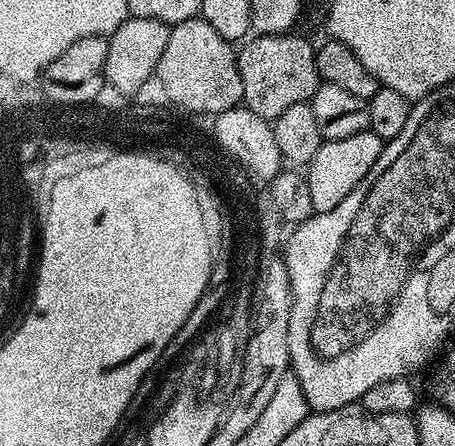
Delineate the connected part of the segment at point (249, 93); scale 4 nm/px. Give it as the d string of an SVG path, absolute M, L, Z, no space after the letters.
M292 31L266 33L253 36L239 46L236 66L238 75L242 75L243 104L263 121L275 121L282 111L286 111L286 107L294 107L294 103L311 102L314 91L322 83L314 45L296 35Z

